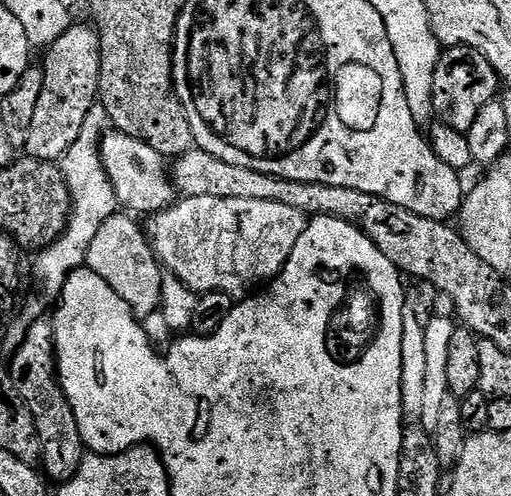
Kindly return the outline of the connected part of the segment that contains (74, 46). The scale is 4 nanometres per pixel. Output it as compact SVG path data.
M71 22L70 27L56 37L56 41L45 48L46 61L41 66L44 87L32 117L32 129L28 133L24 151L31 159L48 161L61 160L72 149L72 141L80 137L84 117L99 102L100 92L100 41L98 32L89 22Z

